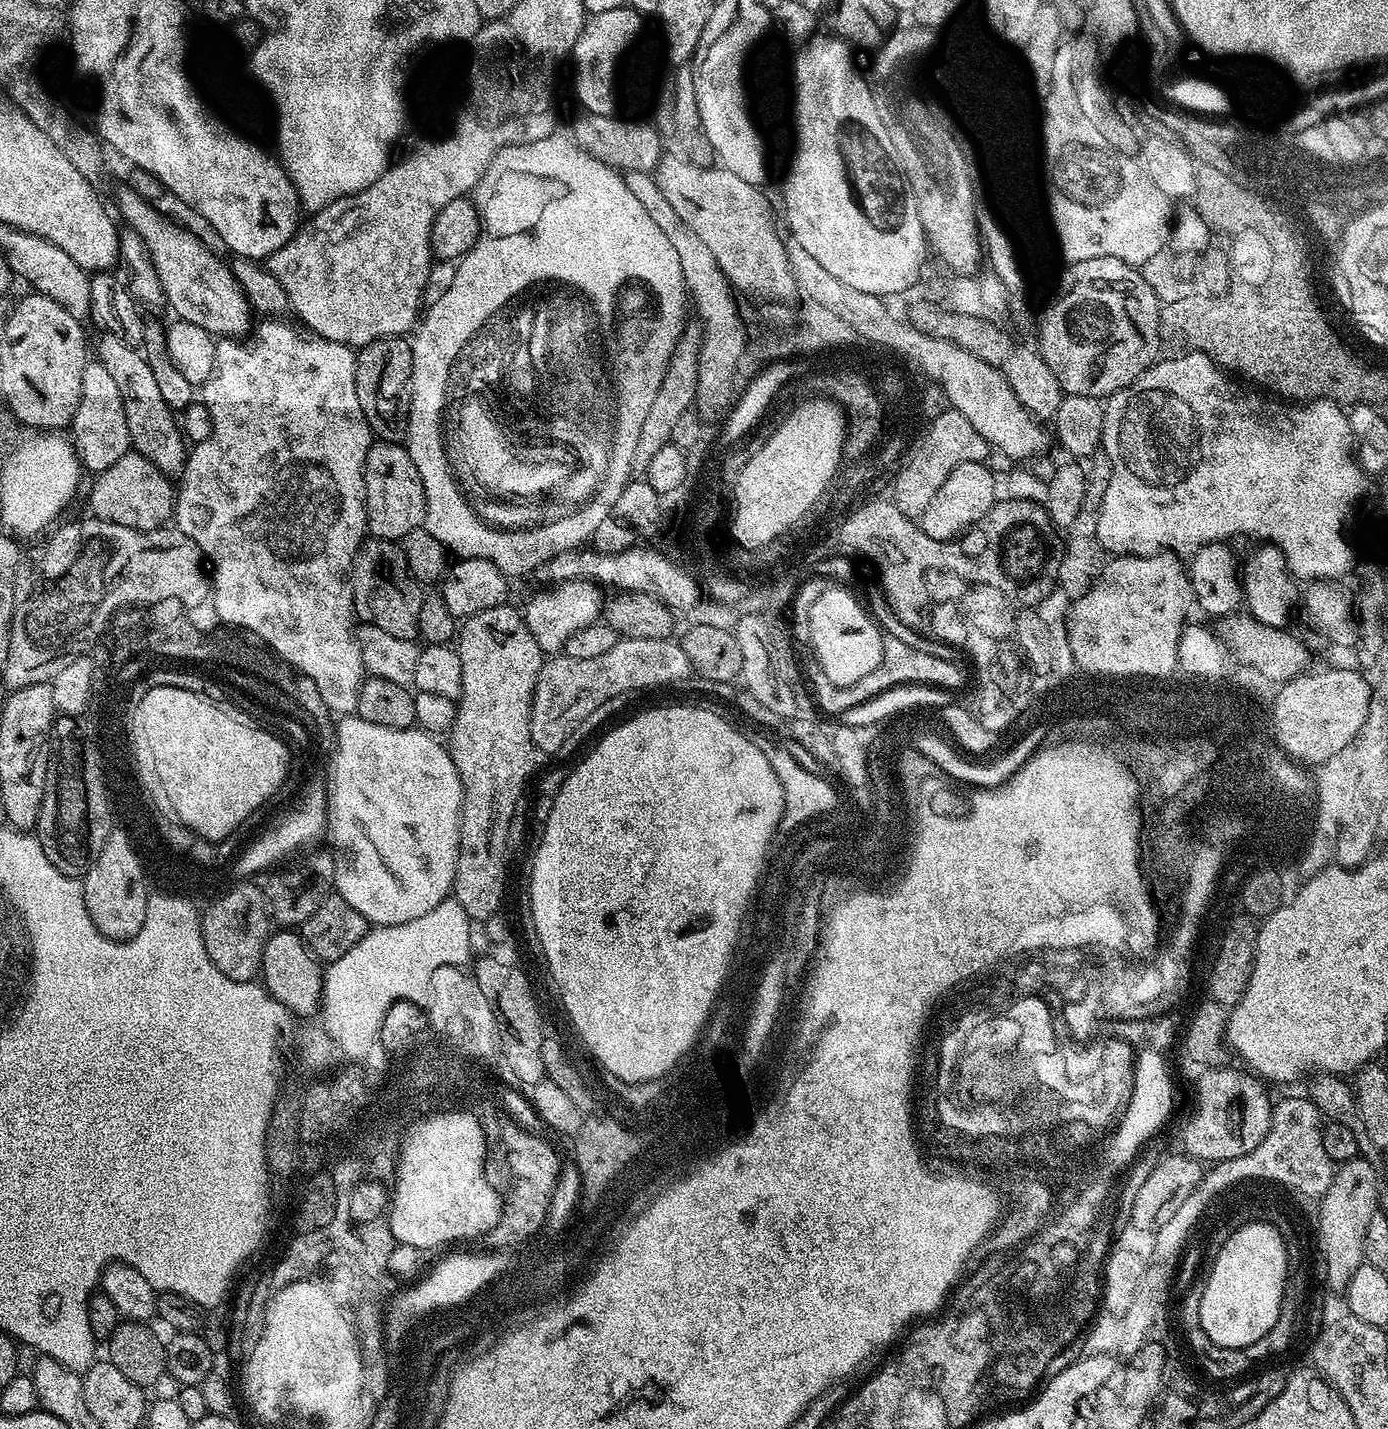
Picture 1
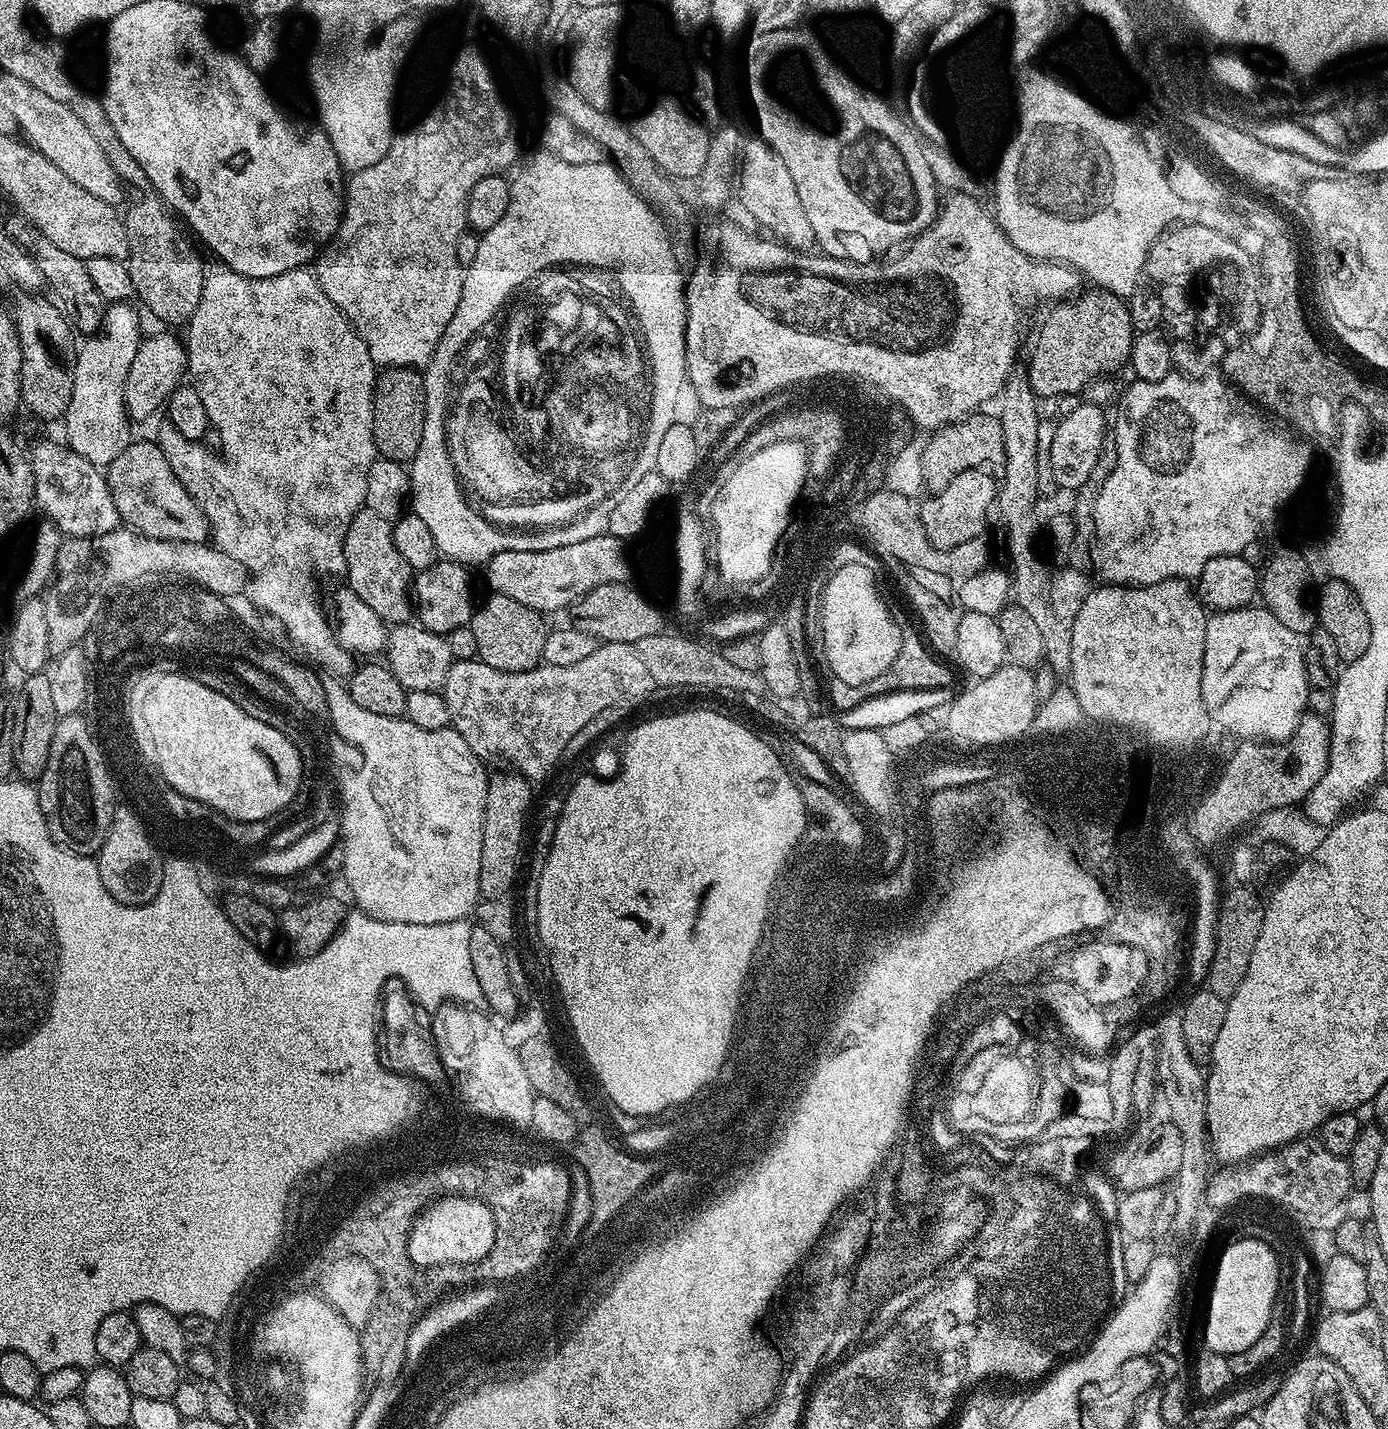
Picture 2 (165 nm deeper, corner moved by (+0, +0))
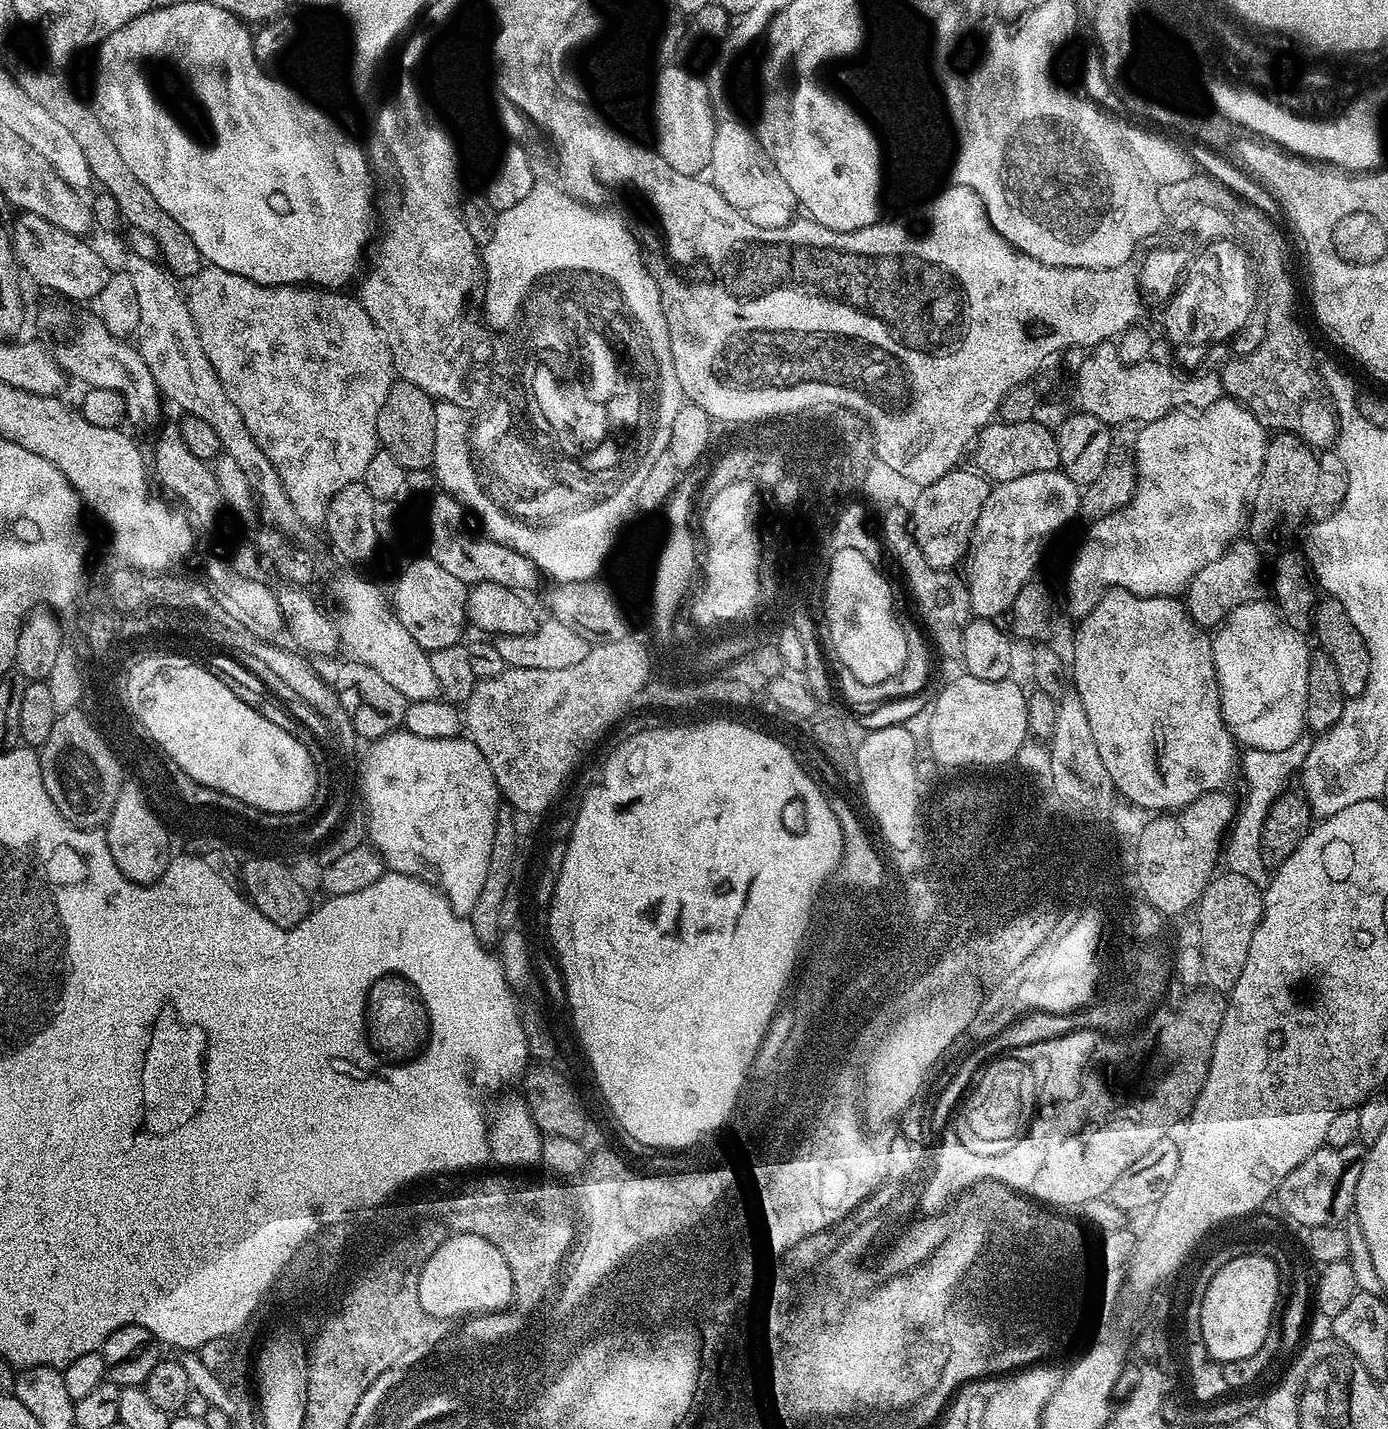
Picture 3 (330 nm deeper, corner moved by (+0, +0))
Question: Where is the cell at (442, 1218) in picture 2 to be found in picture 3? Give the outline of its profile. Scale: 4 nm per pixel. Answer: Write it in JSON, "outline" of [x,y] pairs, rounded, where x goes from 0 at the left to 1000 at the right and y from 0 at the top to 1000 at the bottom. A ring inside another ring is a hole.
{"outline":[[[344,864],[323,864],[301,888],[301,908],[304,917],[314,925],[323,925],[328,921],[360,918],[370,912],[367,886],[355,871]]]}

